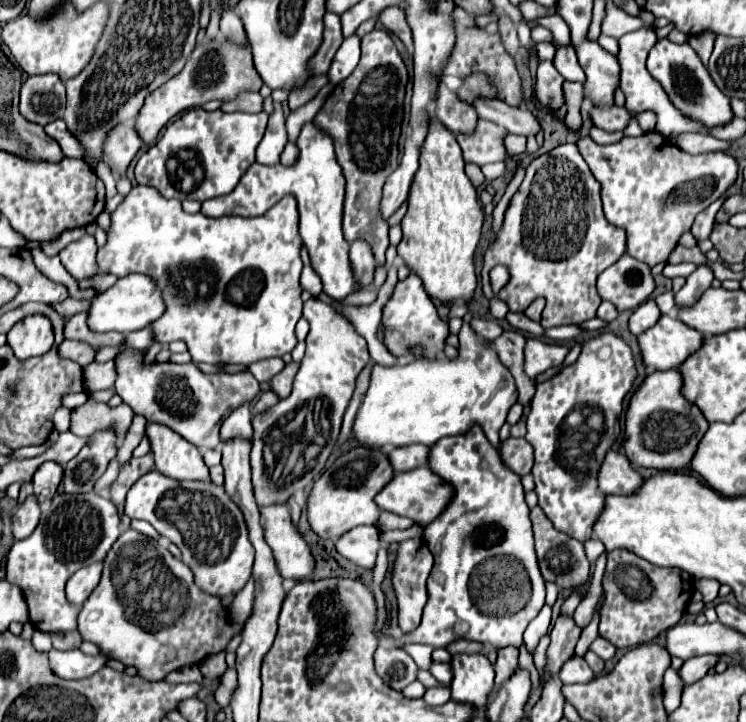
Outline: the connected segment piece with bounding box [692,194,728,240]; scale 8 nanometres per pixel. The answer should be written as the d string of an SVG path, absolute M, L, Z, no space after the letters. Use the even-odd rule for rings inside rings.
M722 194L714 204L710 204L704 212L700 212L698 216L696 216L696 222L694 222L694 226L692 226L692 234L694 234L694 238L696 240L706 240L708 236L710 236L710 232L712 232L712 226L714 226L714 216L716 216L716 212L722 208L722 200L724 198L728 198L728 194Z

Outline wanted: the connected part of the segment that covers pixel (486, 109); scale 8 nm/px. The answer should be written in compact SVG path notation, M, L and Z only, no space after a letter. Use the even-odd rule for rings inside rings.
M478 96L472 106L474 106L478 118L500 124L510 134L528 136L528 134L536 134L540 130L540 124L538 124L536 116L530 110L508 106L504 100Z

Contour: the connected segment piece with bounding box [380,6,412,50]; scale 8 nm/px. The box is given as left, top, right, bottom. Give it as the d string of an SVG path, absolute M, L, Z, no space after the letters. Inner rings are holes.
M400 6L384 8L382 14L380 14L380 22L390 32L394 32L404 42L404 46L408 46L408 50L412 50L412 32L410 32L410 26L406 24L406 16L404 16Z

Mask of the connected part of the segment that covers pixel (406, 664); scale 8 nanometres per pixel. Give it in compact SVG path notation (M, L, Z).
M378 648L374 654L378 676L394 690L404 690L418 676L418 666L404 650Z

